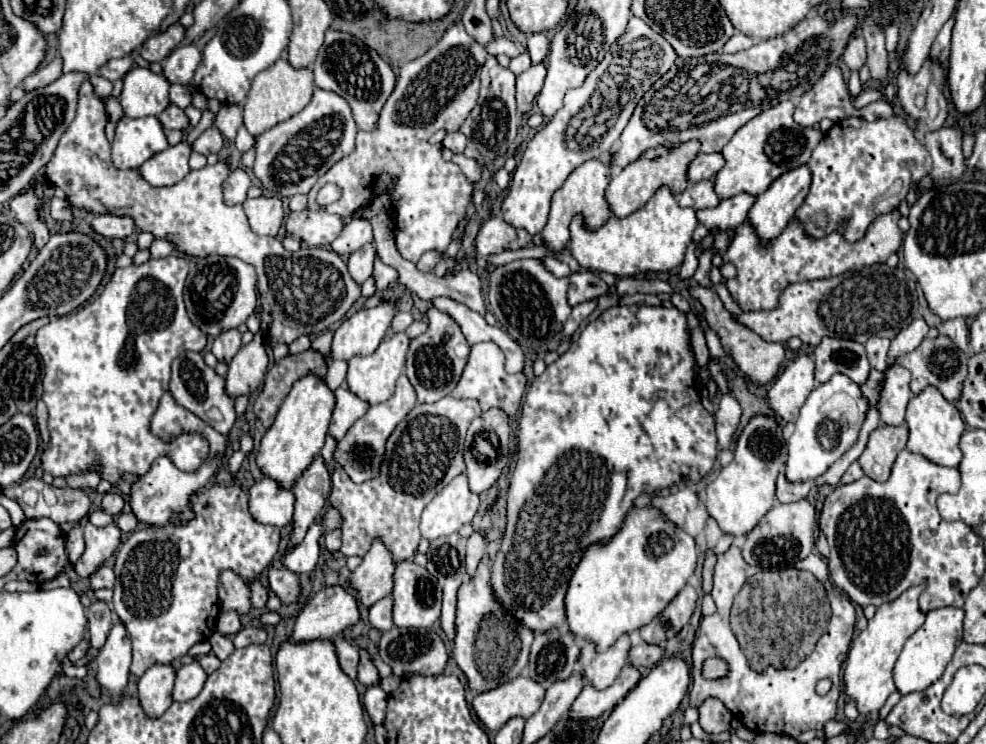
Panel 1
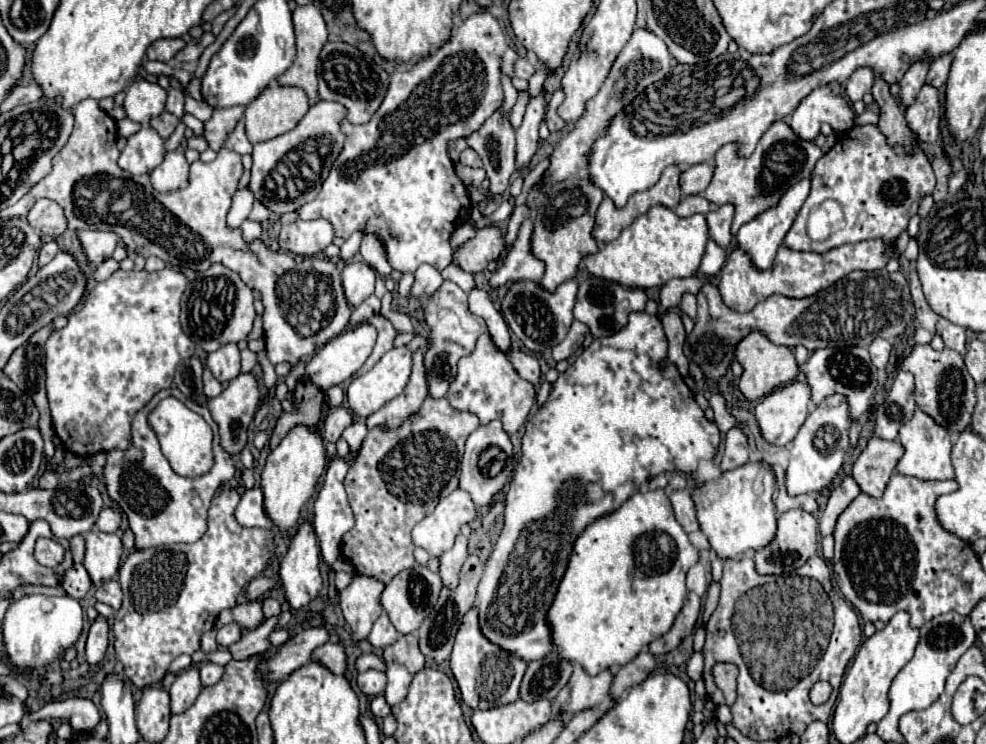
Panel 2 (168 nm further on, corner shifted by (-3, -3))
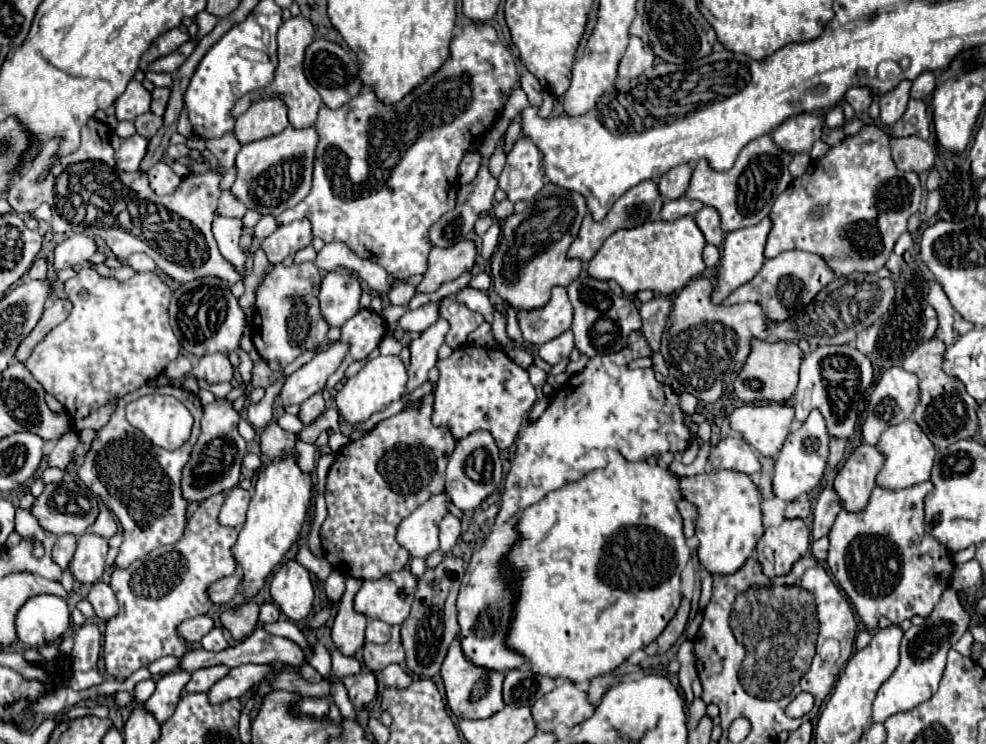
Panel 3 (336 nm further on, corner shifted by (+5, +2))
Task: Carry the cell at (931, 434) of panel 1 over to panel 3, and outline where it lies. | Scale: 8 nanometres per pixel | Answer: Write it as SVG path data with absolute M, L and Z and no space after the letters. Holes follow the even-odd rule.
M903 420L897 426L889 426L877 448L885 454L885 464L877 476L877 484L885 486L885 488L909 488L915 484L921 484L925 480L931 478L931 466L935 460L935 446L933 442L927 438L927 434L919 428L919 424L915 424L915 420Z

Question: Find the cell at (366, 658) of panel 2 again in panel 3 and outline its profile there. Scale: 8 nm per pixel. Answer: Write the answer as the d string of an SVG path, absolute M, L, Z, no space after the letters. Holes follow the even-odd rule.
M333 650L331 652L331 660L333 660L333 668L331 668L331 674L337 678L337 680L343 680L351 674L359 674L363 664L355 658L355 656L343 656L339 650Z

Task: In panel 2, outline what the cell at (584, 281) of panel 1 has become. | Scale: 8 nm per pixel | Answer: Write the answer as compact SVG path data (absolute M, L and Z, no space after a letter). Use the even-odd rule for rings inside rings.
M583 275L579 279L575 319L585 323L589 327L591 335L595 339L599 339L599 337L611 335L611 331L617 333L619 329L623 329L627 325L629 313L643 311L645 303L647 303L647 295L643 289L629 289L629 287L621 287L621 285L605 281L605 279L597 279L593 275Z

